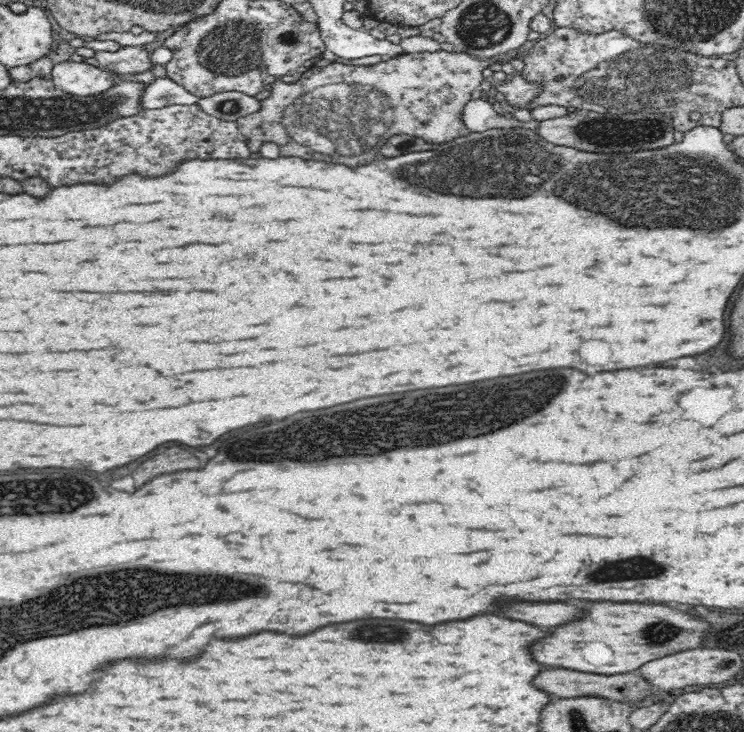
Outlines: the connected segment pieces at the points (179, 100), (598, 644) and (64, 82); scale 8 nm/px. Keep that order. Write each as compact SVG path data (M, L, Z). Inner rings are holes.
M155 77L144 88L142 96L139 97L139 105L142 109L153 110L172 106L173 104L191 105L198 99L170 78Z
M602 600L602 602L588 602L586 606L582 606L580 618L568 620L566 624L552 628L544 638L532 642L532 648L528 648L528 652L532 652L534 660L542 666L562 666L562 668L570 668L570 670L610 676L635 671L640 664L652 660L652 658L660 658L666 654L704 646L702 636L706 630L708 630L708 626L704 622L698 622L696 618L682 614L678 610L670 610L666 606L642 604L642 602L626 602L624 604L624 602Z
M71 60L55 63L50 80L57 90L78 97L100 95L115 85L111 71L102 71L86 62Z

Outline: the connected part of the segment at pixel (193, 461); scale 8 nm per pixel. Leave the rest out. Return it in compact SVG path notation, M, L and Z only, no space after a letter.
M160 448L160 452L152 452L148 460L140 460L140 466L132 472L132 478L136 482L136 488L140 488L154 476L180 472L180 468L202 468L202 462L198 462L198 458L184 448Z

